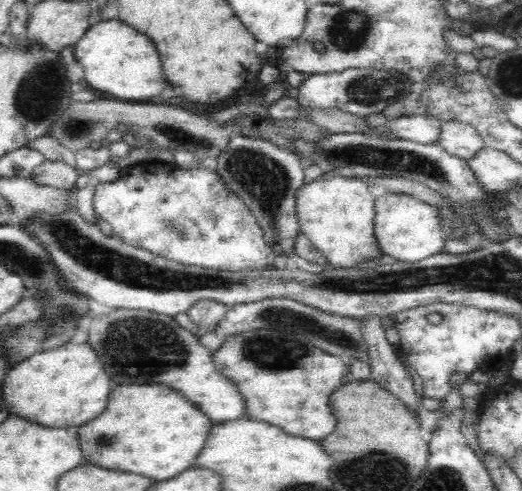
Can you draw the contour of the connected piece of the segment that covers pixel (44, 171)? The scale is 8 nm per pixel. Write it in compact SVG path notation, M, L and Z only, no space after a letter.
M45 159L39 167L35 168L33 178L42 185L60 187L60 189L71 189L78 185L78 177L82 174L76 166L61 160Z

